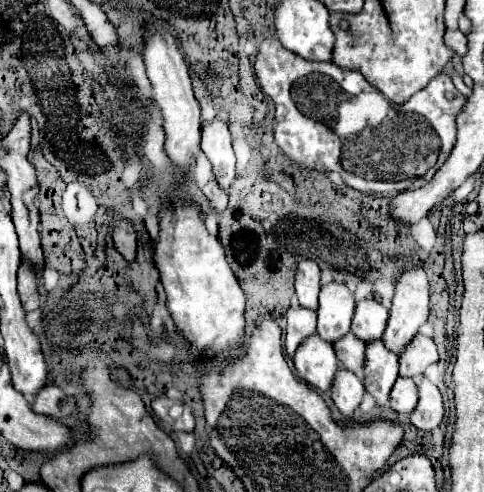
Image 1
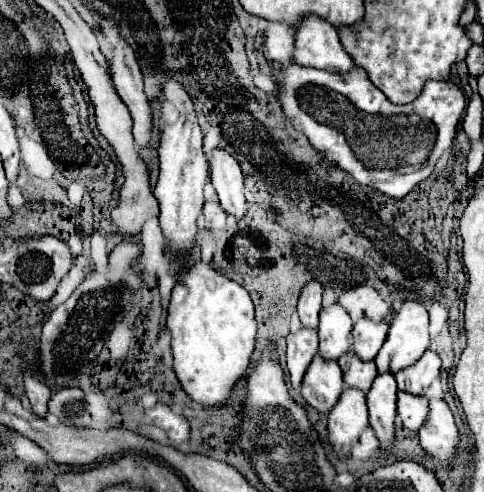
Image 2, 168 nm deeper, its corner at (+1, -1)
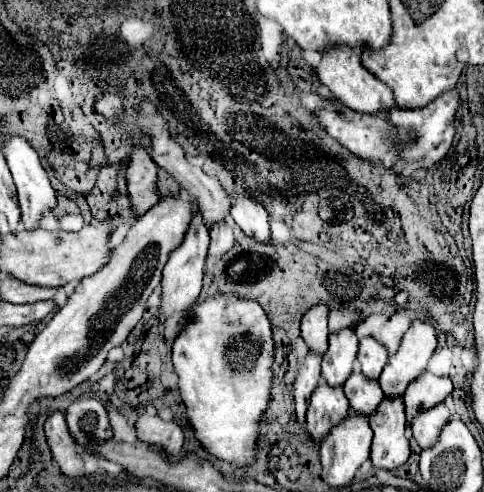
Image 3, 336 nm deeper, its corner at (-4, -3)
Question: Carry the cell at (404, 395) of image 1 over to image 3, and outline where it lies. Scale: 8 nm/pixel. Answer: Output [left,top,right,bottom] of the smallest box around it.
[410,404,448,448]

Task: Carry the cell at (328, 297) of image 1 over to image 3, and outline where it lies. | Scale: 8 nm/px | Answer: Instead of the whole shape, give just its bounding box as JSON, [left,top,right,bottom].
[322,328,358,386]

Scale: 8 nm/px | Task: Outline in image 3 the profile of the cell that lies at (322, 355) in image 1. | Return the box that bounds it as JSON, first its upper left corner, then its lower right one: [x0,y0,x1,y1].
[306,380,350,440]

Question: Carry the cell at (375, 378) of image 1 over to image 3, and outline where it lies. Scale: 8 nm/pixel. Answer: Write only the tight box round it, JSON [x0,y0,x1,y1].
[370,396,410,470]

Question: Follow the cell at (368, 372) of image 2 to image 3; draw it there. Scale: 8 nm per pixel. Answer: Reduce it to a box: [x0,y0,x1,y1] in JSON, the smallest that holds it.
[344,368,384,414]

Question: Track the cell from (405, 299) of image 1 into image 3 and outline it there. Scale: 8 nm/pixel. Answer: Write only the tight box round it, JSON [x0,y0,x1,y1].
[378,318,436,396]

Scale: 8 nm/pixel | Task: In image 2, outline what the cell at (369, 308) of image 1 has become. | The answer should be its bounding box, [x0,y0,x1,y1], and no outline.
[353,318,387,360]

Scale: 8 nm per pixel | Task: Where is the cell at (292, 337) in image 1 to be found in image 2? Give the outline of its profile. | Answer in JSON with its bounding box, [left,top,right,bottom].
[287,328,317,390]

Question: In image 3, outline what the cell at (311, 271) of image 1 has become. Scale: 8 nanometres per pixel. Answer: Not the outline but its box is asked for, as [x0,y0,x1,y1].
[302,302,328,354]

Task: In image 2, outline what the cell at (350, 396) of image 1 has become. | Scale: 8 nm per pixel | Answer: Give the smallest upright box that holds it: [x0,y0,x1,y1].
[327,388,369,458]

